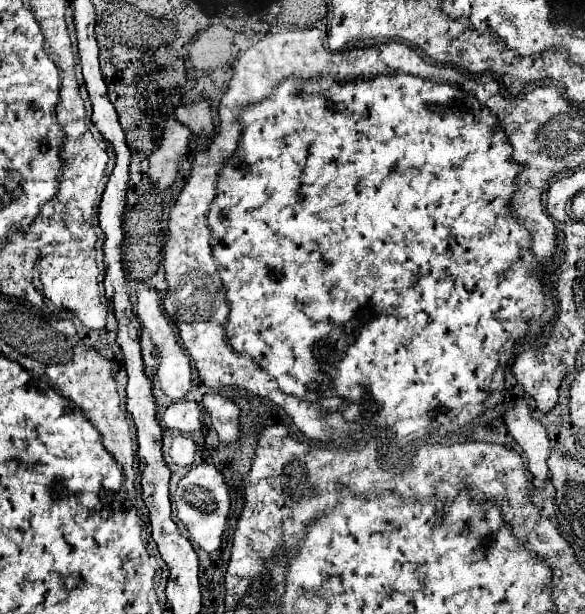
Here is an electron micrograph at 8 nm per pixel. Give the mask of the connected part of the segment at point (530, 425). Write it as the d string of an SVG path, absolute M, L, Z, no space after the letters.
M517 398L503 414L509 434L523 448L527 468L533 474L535 488L543 488L549 478L547 456L549 456L549 438L541 422L531 418L531 408L523 398Z

